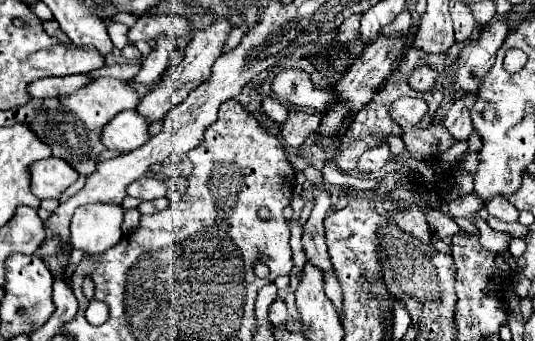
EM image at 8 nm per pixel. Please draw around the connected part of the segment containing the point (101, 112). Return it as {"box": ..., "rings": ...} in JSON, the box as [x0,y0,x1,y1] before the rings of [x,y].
{"box":[28,78,140,176],"rings":[[[94,78],[80,90],[64,98],[44,98],[42,108],[36,110],[34,118],[28,122],[28,128],[50,146],[52,156],[64,158],[78,174],[90,176],[90,172],[98,166],[96,158],[102,150],[106,150],[100,142],[100,130],[114,118],[118,112],[136,108],[140,102],[138,92],[130,82],[122,82],[116,78]]]}

